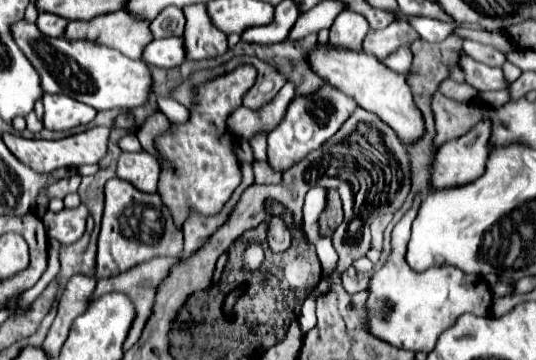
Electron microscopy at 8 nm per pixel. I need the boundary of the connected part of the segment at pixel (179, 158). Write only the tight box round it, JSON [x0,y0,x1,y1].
[155,65,257,225]

